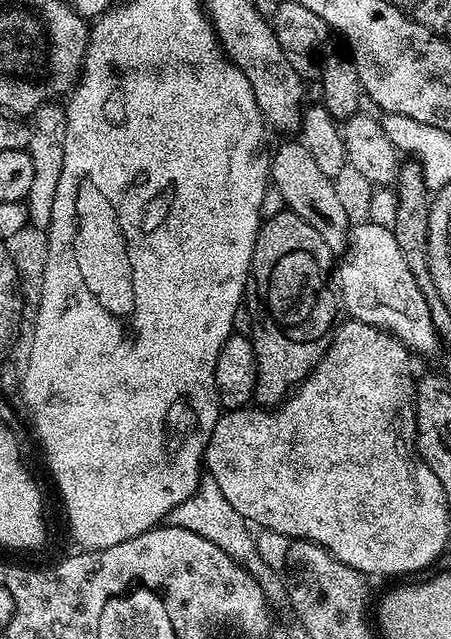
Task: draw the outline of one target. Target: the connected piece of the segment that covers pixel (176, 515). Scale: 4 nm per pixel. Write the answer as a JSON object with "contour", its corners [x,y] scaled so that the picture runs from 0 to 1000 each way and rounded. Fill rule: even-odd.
{"contour":[[[455,748],[432,775],[421,776],[410,787],[381,798],[377,818],[386,825],[421,828],[430,834],[439,834],[439,840],[457,840],[457,847],[475,847],[475,853],[483,853],[483,859],[492,859],[510,873],[523,876],[525,881],[539,881],[550,889],[550,895],[568,905],[572,915],[581,915],[596,945],[610,955],[612,950],[621,956],[641,955],[643,945],[632,908],[623,901],[619,906],[610,890],[599,883],[583,881],[568,870],[568,850],[559,845],[557,834],[550,833],[552,820],[528,803],[528,797],[519,797],[519,790],[510,790],[510,784],[501,784],[492,765],[483,765],[483,759],[470,748]]]}

